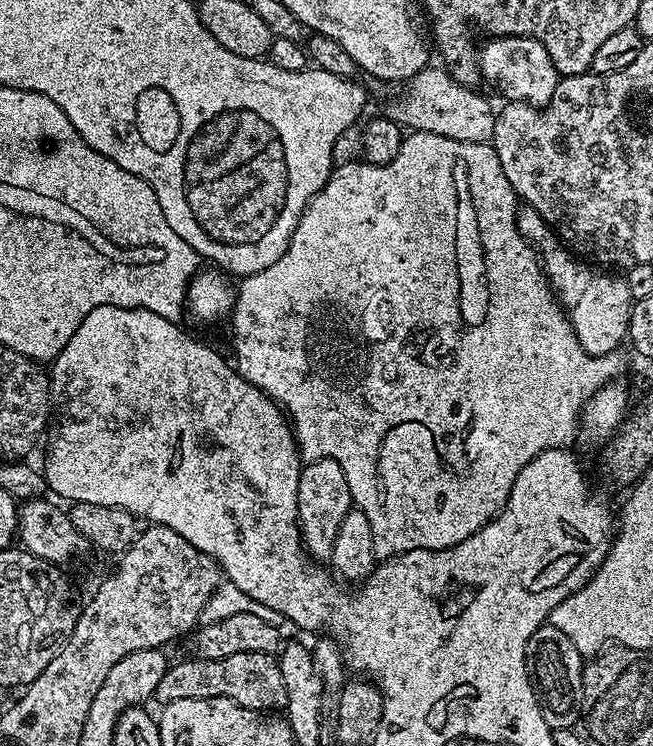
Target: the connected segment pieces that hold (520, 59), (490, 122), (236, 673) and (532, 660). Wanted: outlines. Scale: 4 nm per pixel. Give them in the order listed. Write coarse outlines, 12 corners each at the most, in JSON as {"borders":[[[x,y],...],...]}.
{"borders":[[[498,36],[479,49],[480,71],[508,100],[550,102],[561,80],[546,46]],[[429,66],[386,108],[405,129],[489,143],[496,110]],[[275,655],[175,661],[155,699],[226,698],[268,714],[288,703]],[[551,624],[529,638],[536,698],[549,728],[584,707],[584,657]]]}

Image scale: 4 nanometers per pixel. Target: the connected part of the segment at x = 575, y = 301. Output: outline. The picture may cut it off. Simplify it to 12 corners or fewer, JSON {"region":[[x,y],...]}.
{"region":[[533,208],[520,233],[592,356],[627,341],[627,279],[573,255]]}

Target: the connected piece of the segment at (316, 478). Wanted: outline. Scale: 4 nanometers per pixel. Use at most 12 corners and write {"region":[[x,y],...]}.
{"region":[[334,458],[301,467],[296,515],[309,557],[331,557],[353,508]]}

